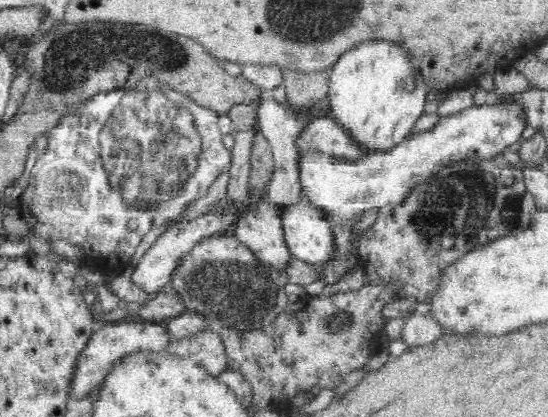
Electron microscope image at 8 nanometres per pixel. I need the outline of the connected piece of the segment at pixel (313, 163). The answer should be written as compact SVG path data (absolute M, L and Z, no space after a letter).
M517 104L472 106L442 118L424 134L408 136L393 147L376 149L358 160L340 159L316 150L306 151L300 160L300 181L306 198L326 213L328 221L338 226L351 226L364 212L404 203L414 187L452 162L489 159L507 146L520 143L524 127L523 112Z

